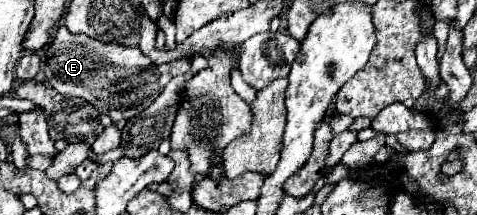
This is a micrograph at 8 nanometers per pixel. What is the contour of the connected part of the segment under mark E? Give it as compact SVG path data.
M60 24L52 44L48 46L48 58L42 66L42 76L64 96L84 98L96 110L106 112L112 122L128 120L140 114L156 96L164 90L170 78L190 70L186 58L156 66L148 60L138 46L106 44L84 34L72 34L64 24Z

